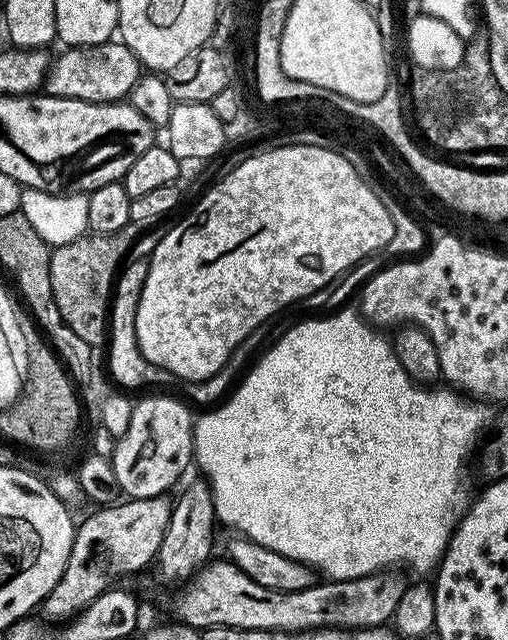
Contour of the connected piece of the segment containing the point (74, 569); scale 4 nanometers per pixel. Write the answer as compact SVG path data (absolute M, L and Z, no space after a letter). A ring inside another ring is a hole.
M158 495L138 501L120 501L100 506L84 523L75 529L69 561L53 589L43 598L42 618L47 621L74 619L79 612L101 593L112 590L118 579L135 575L159 558L161 541L165 541L165 529L169 529L172 500Z

